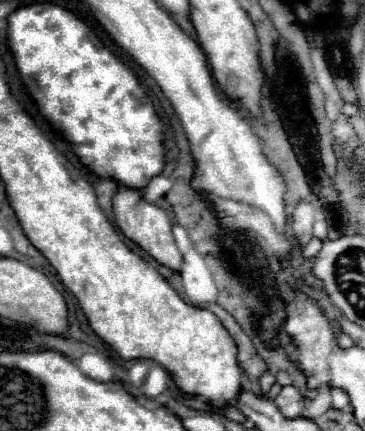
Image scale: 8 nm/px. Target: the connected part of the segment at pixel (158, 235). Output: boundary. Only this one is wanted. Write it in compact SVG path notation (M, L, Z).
M119 186L117 194L113 198L113 210L115 210L115 225L121 233L125 234L125 238L135 242L141 250L145 250L161 266L175 270L175 272L181 270L181 252L177 250L177 244L175 244L173 232L171 232L171 220L163 208L145 202L141 198L139 190Z

